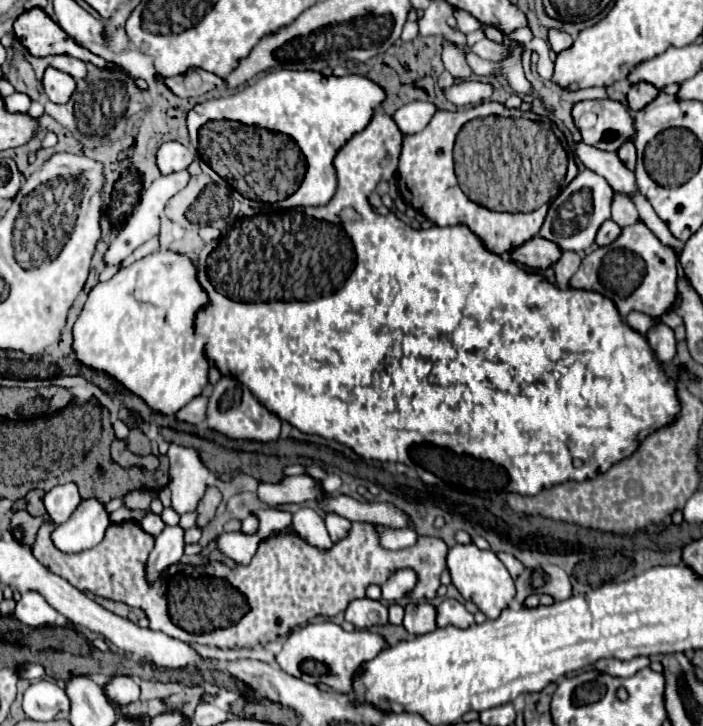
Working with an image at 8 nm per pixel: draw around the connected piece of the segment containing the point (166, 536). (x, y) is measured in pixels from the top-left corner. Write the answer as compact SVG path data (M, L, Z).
M180 525L176 527L166 527L158 537L156 545L148 557L146 563L146 581L154 583L160 579L160 575L176 565L180 557L184 555L184 531Z

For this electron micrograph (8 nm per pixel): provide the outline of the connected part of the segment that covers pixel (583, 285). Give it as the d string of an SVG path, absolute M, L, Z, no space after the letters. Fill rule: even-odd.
M636 221L622 229L616 243L600 247L582 259L580 269L570 279L570 287L598 291L610 297L624 319L630 311L640 311L650 317L660 317L672 309L676 301L676 253L672 247L656 239L656 235L642 223Z

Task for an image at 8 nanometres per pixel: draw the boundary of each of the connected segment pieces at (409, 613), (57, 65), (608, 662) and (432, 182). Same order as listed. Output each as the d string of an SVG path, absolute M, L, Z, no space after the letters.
M410 603L406 605L404 627L412 635L424 635L436 629L436 609L430 603Z
M56 55L50 63L50 67L64 71L68 75L72 75L74 79L84 79L86 77L86 63L80 59L74 59L70 55Z
M634 657L632 661L616 661L616 659L600 659L596 663L596 669L600 673L608 673L612 677L632 677L640 669L648 667L648 657Z
M486 101L464 111L436 111L436 115L432 117L432 121L426 125L422 133L404 135L400 165L398 165L398 191L404 203L412 205L418 211L422 211L424 207L424 215L440 227L446 227L446 225L470 227L470 231L484 243L484 247L498 255L508 253L516 245L522 245L524 241L538 235L540 225L544 223L548 205L542 205L540 209L532 213L496 213L486 207L480 207L462 193L454 175L454 165L452 165L454 139L464 123L468 123L474 117L486 117L486 115L515 117L520 114L518 109L506 109L502 103Z

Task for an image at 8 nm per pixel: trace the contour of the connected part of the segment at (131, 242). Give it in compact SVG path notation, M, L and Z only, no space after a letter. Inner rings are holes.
M180 171L180 173L170 173L170 175L162 175L160 179L156 179L148 191L144 191L138 207L134 209L134 213L126 219L124 227L120 229L120 233L116 235L116 239L110 243L108 251L104 253L104 263L106 265L118 265L120 261L124 261L134 249L138 249L140 245L144 245L148 239L152 239L158 231L160 231L160 215L164 213L164 207L168 203L170 197L174 197L180 189L186 187L190 175L188 171Z

